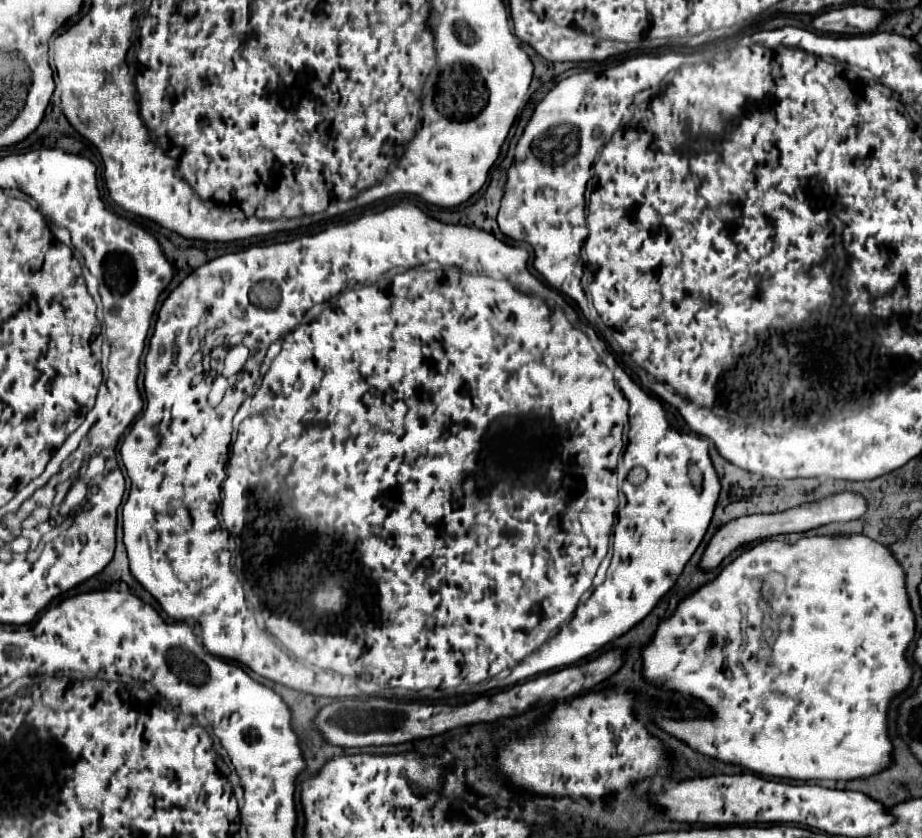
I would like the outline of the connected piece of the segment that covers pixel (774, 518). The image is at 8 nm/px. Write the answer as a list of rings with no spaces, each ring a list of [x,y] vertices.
[[[841,492],[835,494],[833,498],[823,498],[821,502],[813,502],[809,506],[797,506],[791,508],[787,512],[779,512],[779,514],[753,514],[753,516],[739,516],[727,524],[723,524],[713,538],[709,540],[701,560],[699,560],[699,568],[705,572],[715,570],[729,554],[733,554],[739,546],[755,542],[755,540],[765,540],[777,534],[789,534],[789,532],[805,532],[823,524],[831,524],[831,522],[847,522],[853,518],[859,518],[865,512],[865,502],[861,502],[861,498],[857,498],[857,494],[853,492]]]

